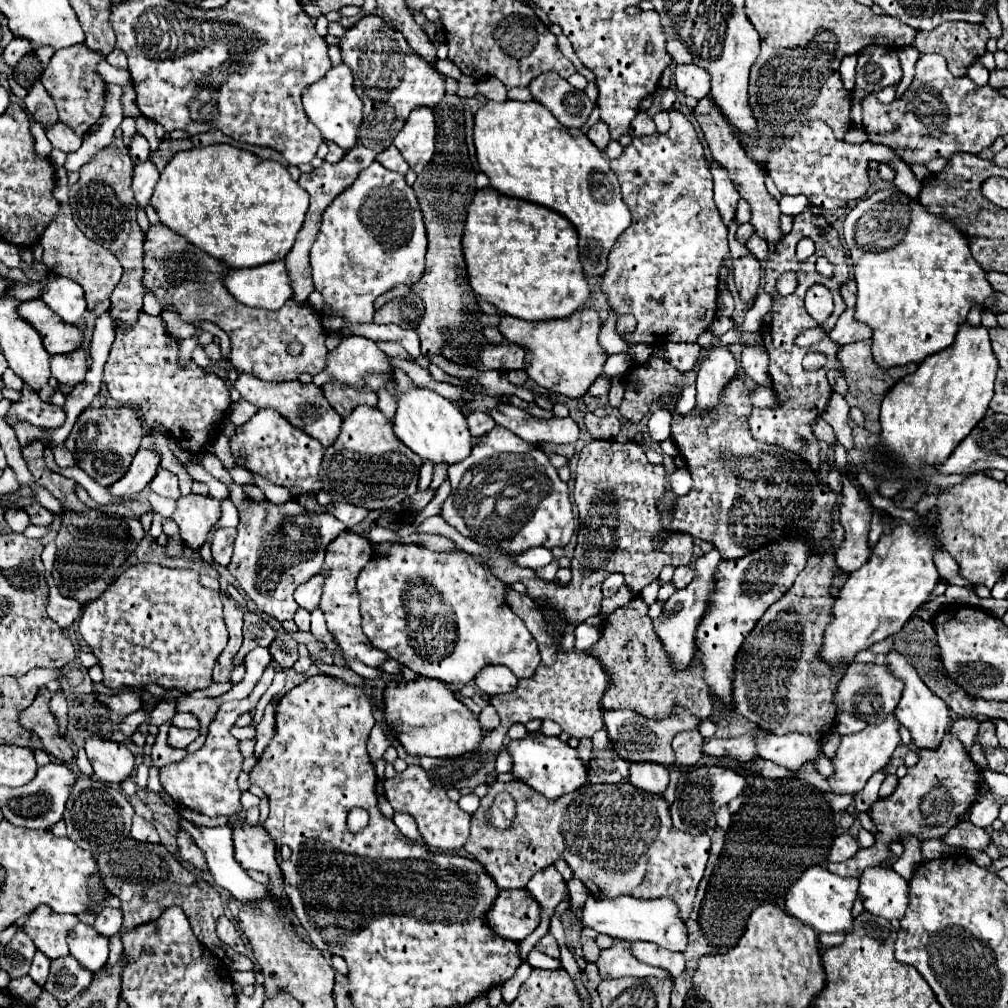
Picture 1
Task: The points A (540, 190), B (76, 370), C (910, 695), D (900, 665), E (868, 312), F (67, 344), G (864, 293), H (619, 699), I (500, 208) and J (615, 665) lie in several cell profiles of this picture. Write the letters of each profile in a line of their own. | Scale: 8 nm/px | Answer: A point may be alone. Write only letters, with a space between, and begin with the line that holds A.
A
B
C D
E G
F
H J
I

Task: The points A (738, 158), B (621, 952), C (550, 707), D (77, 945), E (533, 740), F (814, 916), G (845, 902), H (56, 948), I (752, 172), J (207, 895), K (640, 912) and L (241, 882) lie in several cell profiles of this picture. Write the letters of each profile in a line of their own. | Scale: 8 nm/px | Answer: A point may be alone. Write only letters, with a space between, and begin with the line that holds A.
A I
B
C
D
E
F G
H
J
K
L

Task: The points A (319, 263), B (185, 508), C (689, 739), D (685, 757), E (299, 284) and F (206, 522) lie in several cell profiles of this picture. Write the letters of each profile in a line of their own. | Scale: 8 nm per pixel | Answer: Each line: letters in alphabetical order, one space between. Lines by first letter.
A
B F
C D
E

